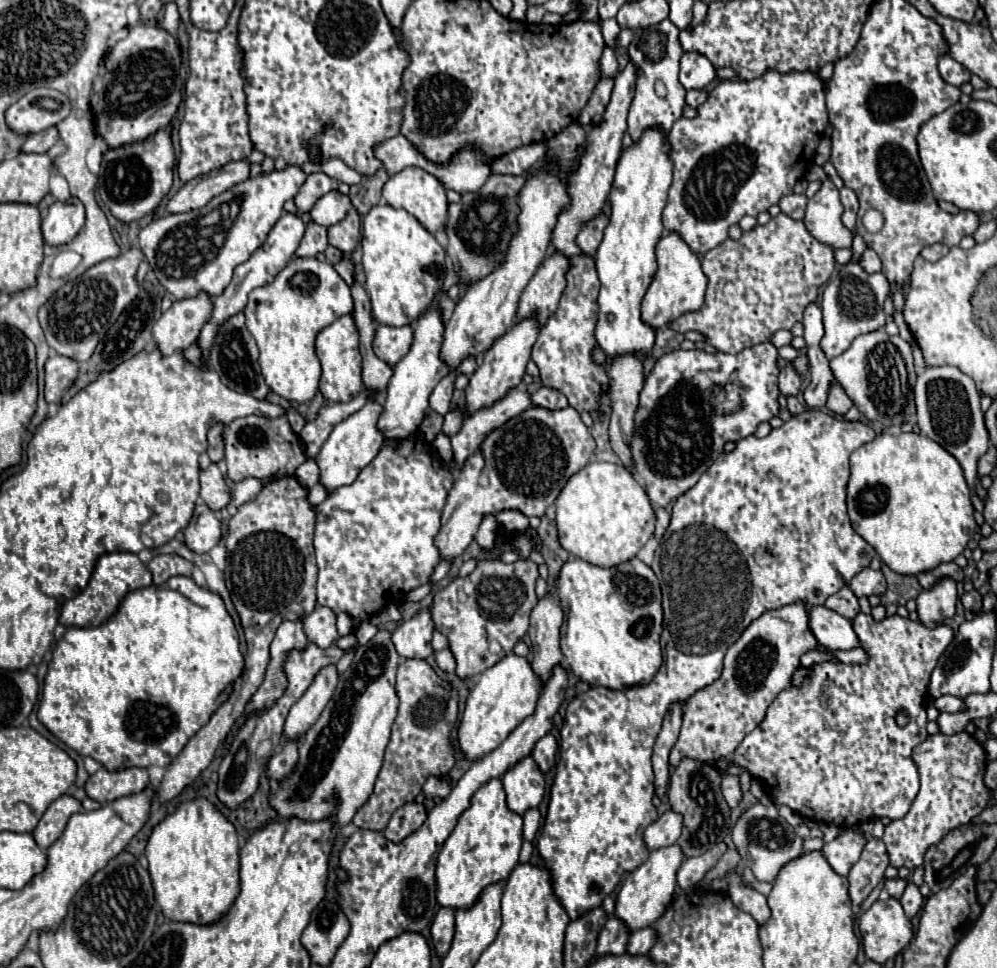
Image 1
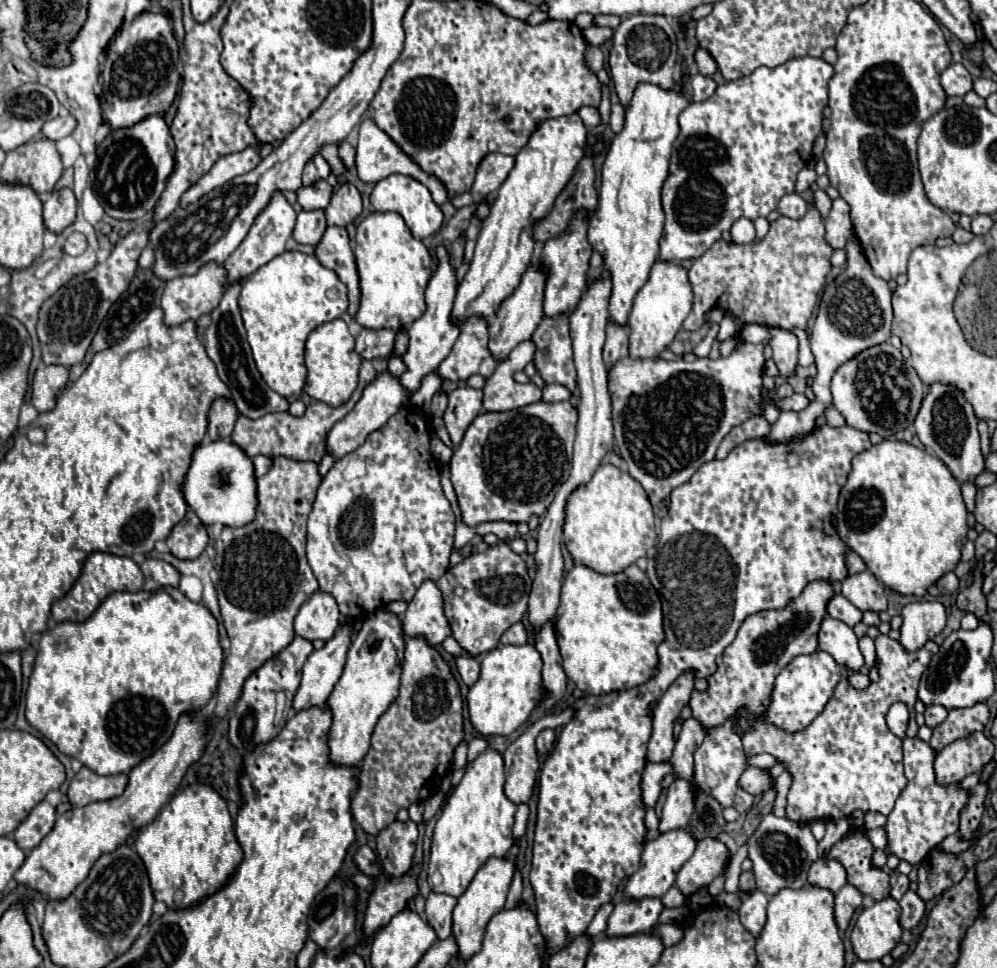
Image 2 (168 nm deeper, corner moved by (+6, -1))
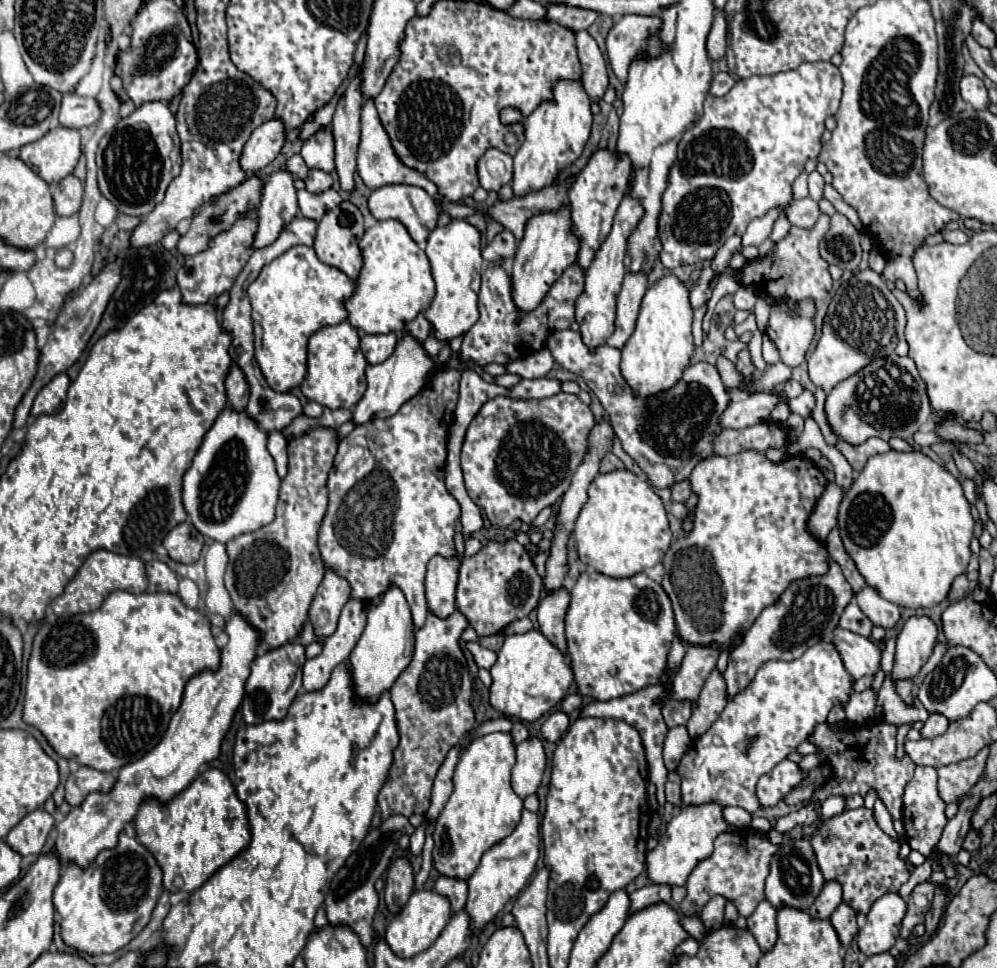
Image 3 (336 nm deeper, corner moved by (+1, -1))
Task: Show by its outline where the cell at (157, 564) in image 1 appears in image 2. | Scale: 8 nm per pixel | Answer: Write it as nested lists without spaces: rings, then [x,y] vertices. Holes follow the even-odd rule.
[[[147,559],[141,565],[141,571],[145,575],[145,587],[143,587],[145,591],[157,591],[159,587],[165,585],[177,587],[181,581],[181,573],[173,565],[161,559]]]

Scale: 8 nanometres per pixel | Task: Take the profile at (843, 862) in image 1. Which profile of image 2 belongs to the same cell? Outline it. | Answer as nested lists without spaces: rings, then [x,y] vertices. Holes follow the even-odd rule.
[[[821,855],[817,861],[811,863],[809,881],[813,885],[825,887],[825,889],[831,889],[833,893],[837,893],[847,883],[847,873],[845,873],[839,859],[829,857],[829,855]]]

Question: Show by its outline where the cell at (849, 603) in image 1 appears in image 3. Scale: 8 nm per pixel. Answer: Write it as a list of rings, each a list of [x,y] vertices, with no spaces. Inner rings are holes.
[[[852,599],[848,603],[848,607],[844,609],[842,617],[840,617],[840,627],[848,629],[852,633],[858,633],[862,637],[870,637],[872,631],[872,621],[868,621],[868,617],[860,611],[860,607],[856,605],[856,599]]]

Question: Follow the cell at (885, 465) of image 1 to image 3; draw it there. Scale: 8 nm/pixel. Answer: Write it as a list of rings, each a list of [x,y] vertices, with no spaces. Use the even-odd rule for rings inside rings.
[[[888,451],[870,457],[842,499],[838,529],[846,553],[856,563],[864,581],[876,589],[882,599],[908,609],[924,609],[942,603],[948,597],[952,581],[966,571],[972,555],[970,541],[974,537],[974,519],[962,485],[950,471],[920,451]]]

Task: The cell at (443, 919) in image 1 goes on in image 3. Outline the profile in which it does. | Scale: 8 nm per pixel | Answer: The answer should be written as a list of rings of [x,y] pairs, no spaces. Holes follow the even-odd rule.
[[[440,875],[438,881],[436,881],[434,891],[450,899],[450,903],[452,903],[452,911],[460,911],[460,909],[466,905],[468,885],[466,885],[464,879],[456,879],[456,877]]]

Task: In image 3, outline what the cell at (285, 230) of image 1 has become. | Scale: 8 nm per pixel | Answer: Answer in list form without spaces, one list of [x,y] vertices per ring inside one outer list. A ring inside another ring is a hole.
[[[278,169],[266,177],[258,209],[260,221],[258,221],[258,235],[254,241],[256,249],[276,241],[280,229],[284,229],[284,225],[298,213],[294,177],[290,171]]]

